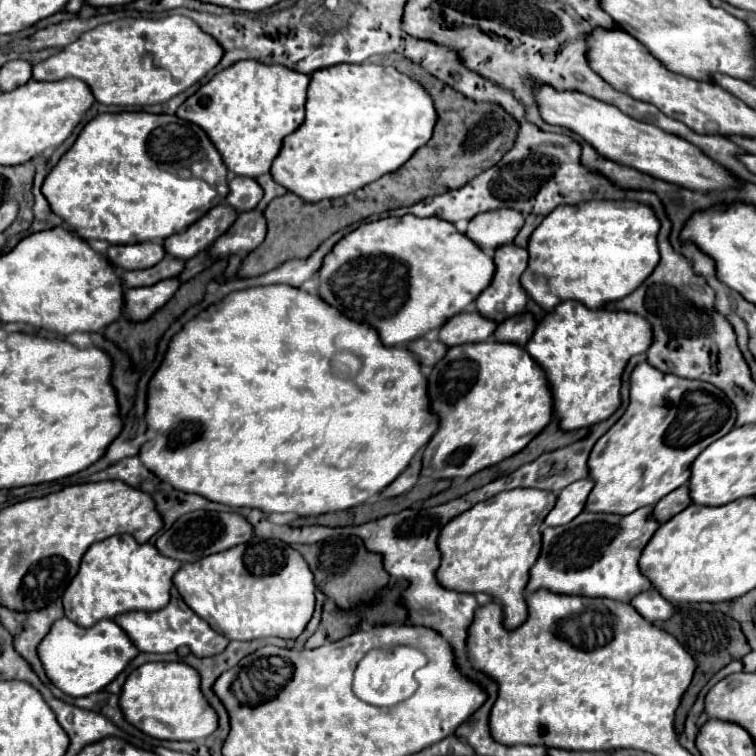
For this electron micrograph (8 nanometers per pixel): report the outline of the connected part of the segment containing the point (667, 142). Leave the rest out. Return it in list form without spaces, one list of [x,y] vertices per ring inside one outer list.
[[[530,81],[530,87],[532,87],[534,99],[538,103],[540,117],[546,123],[570,129],[572,133],[580,135],[586,143],[590,143],[600,155],[604,155],[610,161],[634,167],[656,179],[676,183],[676,185],[696,189],[696,191],[726,189],[736,183],[736,179],[724,167],[720,167],[718,163],[708,159],[698,147],[694,147],[686,139],[666,133],[656,125],[636,121],[636,119],[624,115],[614,105],[592,99],[580,91],[570,91],[570,89],[558,91],[548,83]]]

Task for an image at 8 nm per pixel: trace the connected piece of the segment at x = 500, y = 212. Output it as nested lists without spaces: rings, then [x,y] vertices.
[[[496,209],[488,213],[476,215],[466,235],[482,249],[482,251],[496,251],[500,245],[508,245],[514,241],[518,231],[524,225],[524,217],[514,209]]]

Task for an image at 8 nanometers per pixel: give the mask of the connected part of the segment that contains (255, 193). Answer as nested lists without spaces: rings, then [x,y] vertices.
[[[232,177],[230,179],[230,193],[226,197],[226,205],[230,205],[236,213],[250,211],[262,199],[262,187],[250,177]]]

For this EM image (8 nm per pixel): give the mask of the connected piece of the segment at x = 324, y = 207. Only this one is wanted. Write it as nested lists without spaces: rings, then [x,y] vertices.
[[[396,53],[372,57],[370,63],[390,65],[398,69],[400,73],[418,81],[426,89],[426,93],[432,97],[436,105],[438,121],[434,125],[432,139],[428,141],[428,149],[432,149],[432,153],[428,153],[428,157],[420,161],[420,165],[428,165],[428,169],[412,169],[412,165],[404,165],[398,171],[380,177],[378,181],[366,185],[364,189],[352,195],[332,199],[332,201],[320,201],[312,205],[300,201],[296,195],[290,195],[290,193],[274,199],[272,203],[268,203],[264,211],[264,217],[268,221],[266,239],[258,249],[254,249],[252,253],[244,257],[236,273],[240,279],[272,271],[274,267],[280,267],[288,259],[308,257],[324,239],[340,231],[340,227],[344,229],[370,215],[378,215],[396,207],[414,205],[416,201],[422,201],[428,195],[440,195],[440,193],[446,193],[448,189],[458,189],[466,185],[470,179],[474,179],[478,173],[496,165],[504,157],[504,153],[512,149],[518,125],[516,121],[510,119],[508,113],[504,113],[500,105],[474,103],[466,99],[464,95],[456,93],[454,89],[450,89],[448,85],[444,85],[442,81],[428,75],[420,65],[410,63],[406,57],[396,55]]]

